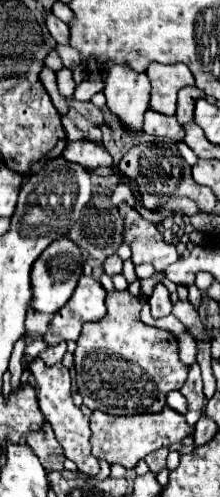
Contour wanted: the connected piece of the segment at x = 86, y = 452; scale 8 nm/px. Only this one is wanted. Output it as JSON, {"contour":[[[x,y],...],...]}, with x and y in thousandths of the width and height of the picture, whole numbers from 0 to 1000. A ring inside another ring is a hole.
{"contour":[[[141,722],[105,734],[132,751],[150,751],[168,779],[177,779],[177,819],[205,843],[250,859],[250,879],[268,887],[268,895],[286,899],[286,911],[305,924],[323,924],[332,932],[350,932],[359,948],[386,956],[432,960],[450,952],[450,928],[441,920],[414,915],[414,863],[405,863],[405,839],[386,839],[368,831],[359,819],[332,815],[323,789],[323,757],[314,744],[268,730],[245,740],[214,738],[186,722]]]}

